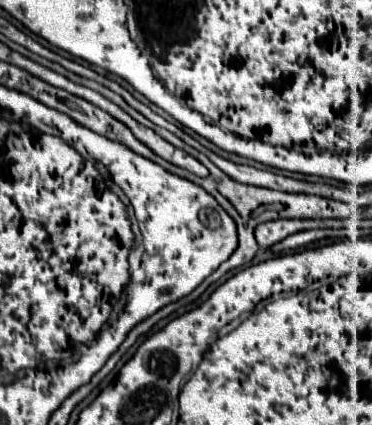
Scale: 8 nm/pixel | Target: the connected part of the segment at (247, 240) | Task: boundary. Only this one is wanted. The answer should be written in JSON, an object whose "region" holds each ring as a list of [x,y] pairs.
{"region":[[[208,177],[208,181],[204,181],[204,189],[206,189],[214,199],[220,199],[222,207],[228,211],[228,215],[230,215],[230,217],[234,219],[234,223],[238,225],[238,249],[230,255],[228,261],[224,261],[224,263],[222,263],[222,265],[220,265],[220,267],[218,267],[210,277],[206,277],[206,279],[204,279],[204,281],[202,281],[202,283],[200,283],[200,285],[198,285],[190,295],[186,295],[182,301],[170,303],[170,305],[162,307],[160,311],[156,311],[152,317],[140,321],[140,323],[138,323],[138,325],[136,325],[136,327],[126,335],[126,339],[124,339],[124,343],[118,347],[116,355],[112,355],[112,367],[116,365],[116,359],[120,359],[120,357],[122,357],[122,355],[124,355],[124,353],[134,345],[136,337],[148,333],[148,331],[152,329],[154,323],[158,323],[160,319],[168,317],[168,315],[170,315],[172,311],[176,311],[178,307],[188,305],[188,303],[192,303],[194,299],[198,299],[210,283],[218,281],[218,279],[220,279],[224,273],[228,273],[230,269],[242,267],[244,263],[250,263],[252,257],[254,257],[254,253],[256,253],[256,249],[258,249],[258,243],[256,243],[256,239],[254,239],[254,227],[256,227],[258,223],[268,221],[268,211],[270,211],[270,221],[274,221],[274,219],[328,219],[328,217],[334,217],[334,219],[346,219],[346,217],[350,217],[350,213],[352,213],[350,205],[348,205],[348,203],[342,203],[342,201],[334,201],[334,199],[326,199],[326,197],[318,197],[318,195],[306,195],[306,193],[284,193],[284,191],[266,189],[266,187],[250,187],[250,185],[244,185],[244,183],[236,183],[236,187],[230,189],[230,193],[226,191],[226,193],[222,195],[218,183],[216,183],[212,177]]]}

